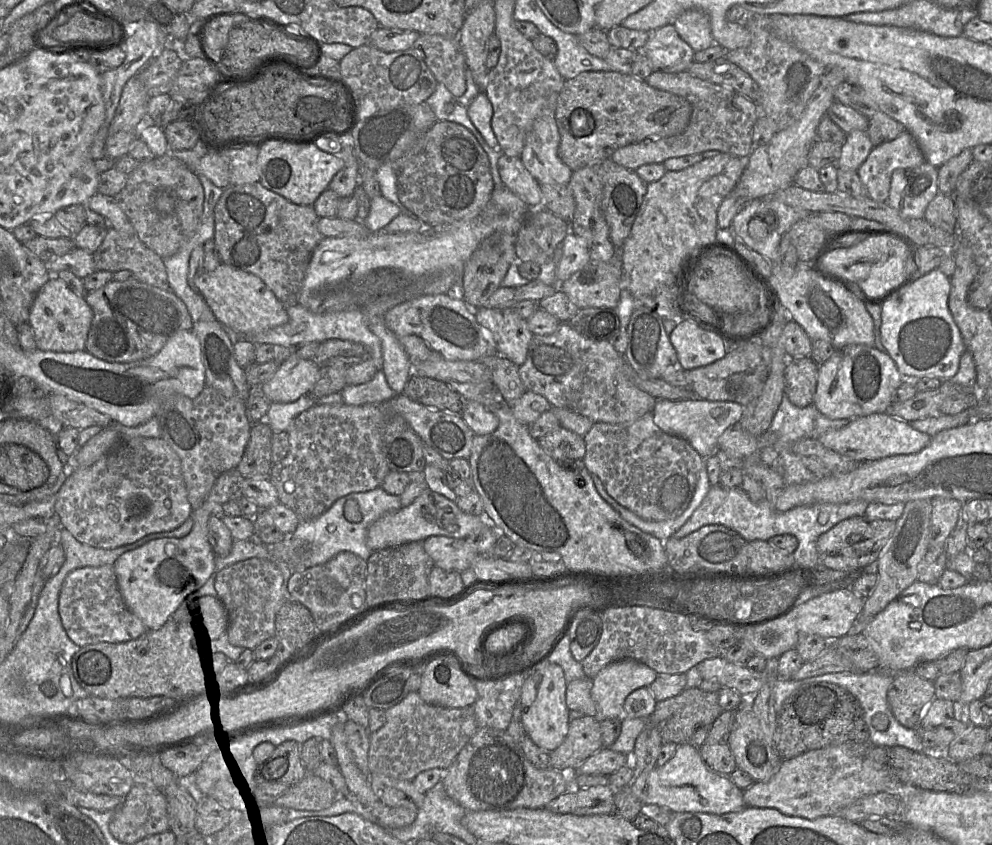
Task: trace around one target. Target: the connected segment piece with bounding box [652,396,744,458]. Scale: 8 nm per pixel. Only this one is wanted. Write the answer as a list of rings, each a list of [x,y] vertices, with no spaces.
[[[695,396],[685,400],[656,399],[652,414],[654,423],[664,433],[686,440],[704,458],[716,456],[719,437],[741,420],[743,412],[743,406],[736,402],[707,401]]]

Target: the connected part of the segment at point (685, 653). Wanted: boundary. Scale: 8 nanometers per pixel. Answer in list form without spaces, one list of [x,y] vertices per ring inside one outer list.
[[[649,607],[614,608],[602,616],[602,633],[597,645],[581,662],[585,677],[593,680],[605,666],[612,662],[633,659],[653,669],[658,675],[685,674],[700,662],[721,656],[717,648],[708,640],[707,632],[695,631],[691,619],[672,611]]]

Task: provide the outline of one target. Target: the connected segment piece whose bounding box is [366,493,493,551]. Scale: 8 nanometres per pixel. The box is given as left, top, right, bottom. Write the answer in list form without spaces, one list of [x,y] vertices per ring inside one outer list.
[[[421,493],[410,505],[387,512],[376,520],[369,528],[366,537],[367,546],[372,551],[400,546],[405,543],[423,542],[431,536],[446,536],[466,539],[480,533],[486,526],[493,526],[483,512],[480,516],[466,514],[459,509],[455,501],[440,494]]]

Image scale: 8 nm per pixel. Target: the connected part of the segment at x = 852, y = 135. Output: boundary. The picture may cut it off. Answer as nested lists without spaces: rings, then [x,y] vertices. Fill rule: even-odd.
[[[855,130],[846,135],[836,166],[843,170],[857,171],[865,161],[873,144],[867,130]]]

